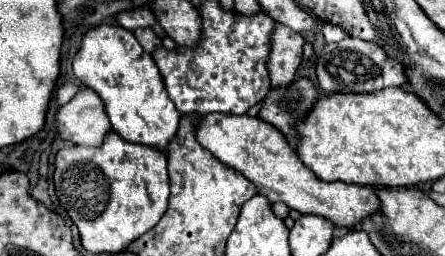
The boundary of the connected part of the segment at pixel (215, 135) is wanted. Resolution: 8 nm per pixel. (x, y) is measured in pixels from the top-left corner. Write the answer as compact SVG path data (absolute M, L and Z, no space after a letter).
M199 115L195 125L195 139L209 149L221 163L243 173L261 195L265 195L271 203L283 201L291 209L299 213L313 213L325 219L331 219L337 227L353 227L363 217L369 217L379 209L379 199L375 195L375 187L349 185L349 183L325 183L311 169L303 165L303 161L295 155L295 149L285 141L285 137L271 127L269 123L249 117L249 115Z

